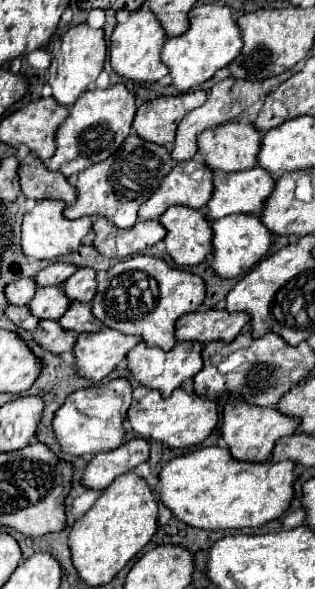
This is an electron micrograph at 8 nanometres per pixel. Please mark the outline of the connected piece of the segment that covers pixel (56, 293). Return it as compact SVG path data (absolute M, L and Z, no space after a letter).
M47 286L37 288L33 300L29 302L29 310L35 318L47 318L47 320L59 320L69 306L69 298L63 294L63 288L59 286Z

